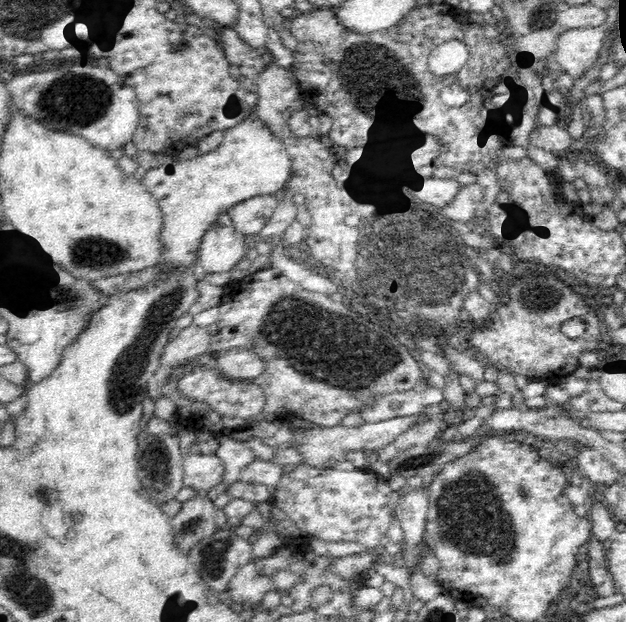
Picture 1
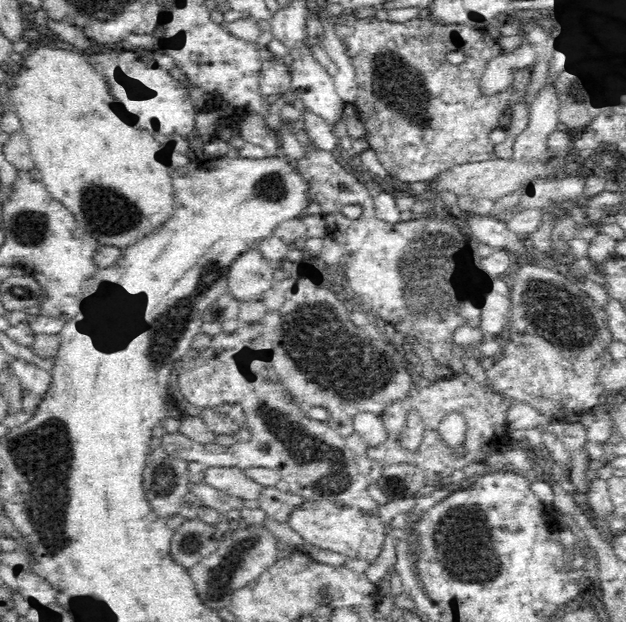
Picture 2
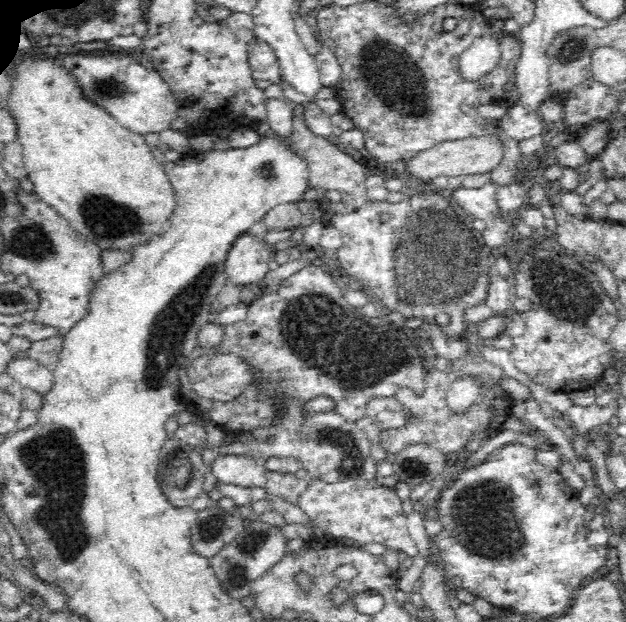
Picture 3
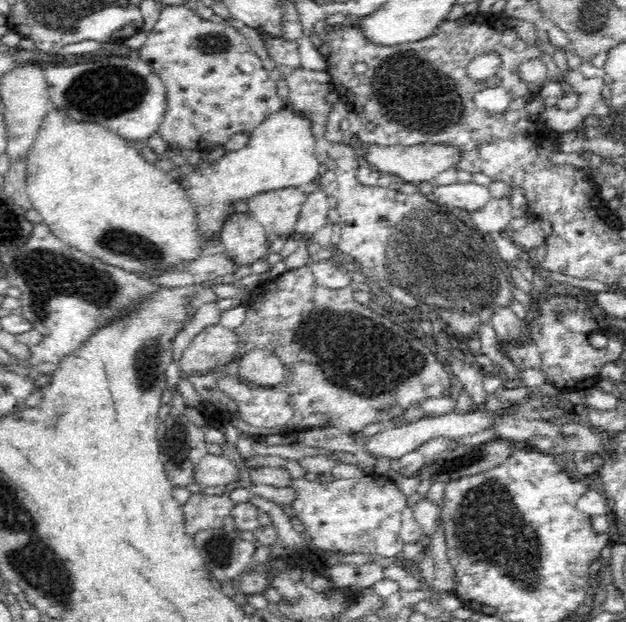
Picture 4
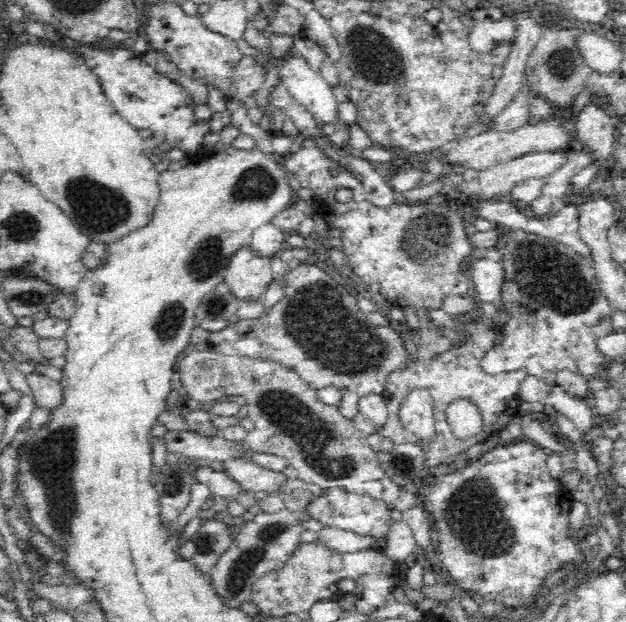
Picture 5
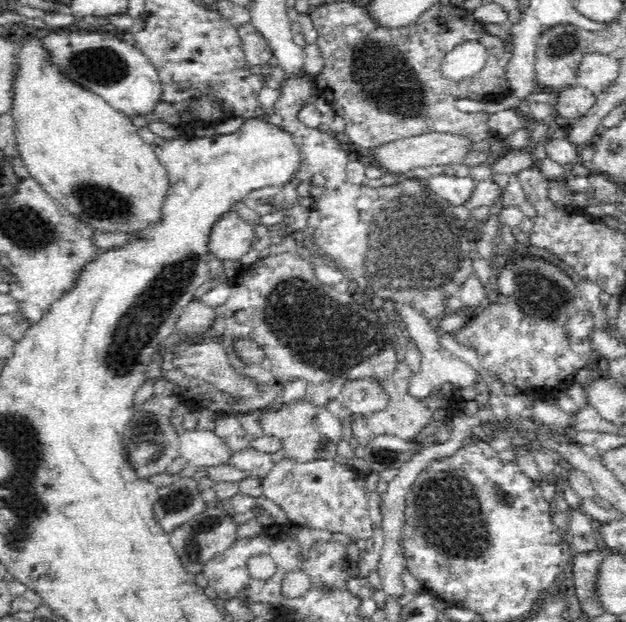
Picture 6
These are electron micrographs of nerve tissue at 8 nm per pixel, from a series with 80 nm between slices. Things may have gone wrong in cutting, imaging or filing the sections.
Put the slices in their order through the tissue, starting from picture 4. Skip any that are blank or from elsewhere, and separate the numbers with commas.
4, 1, 6, 3, 2, 5

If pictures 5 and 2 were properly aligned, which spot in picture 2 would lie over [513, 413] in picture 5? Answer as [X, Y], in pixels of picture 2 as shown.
[504, 441]

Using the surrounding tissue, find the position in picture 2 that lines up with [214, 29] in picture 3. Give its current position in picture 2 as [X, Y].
[233, 37]

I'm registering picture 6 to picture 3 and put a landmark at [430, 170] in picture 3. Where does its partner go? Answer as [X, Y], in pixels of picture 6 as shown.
[411, 158]

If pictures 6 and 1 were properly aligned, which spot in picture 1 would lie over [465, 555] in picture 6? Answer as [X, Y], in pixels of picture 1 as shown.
[483, 550]

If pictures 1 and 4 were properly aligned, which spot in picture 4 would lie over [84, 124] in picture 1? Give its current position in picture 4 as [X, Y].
[115, 113]

